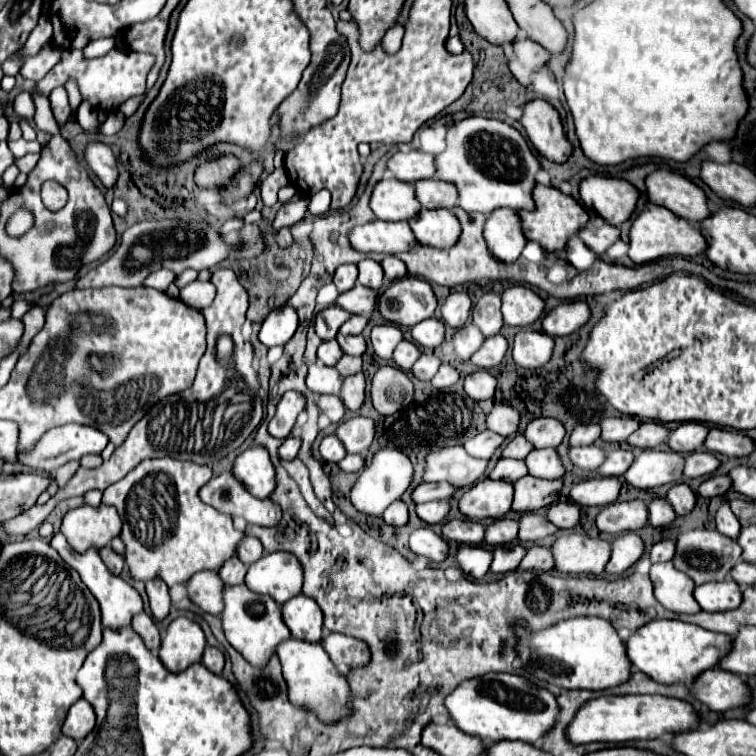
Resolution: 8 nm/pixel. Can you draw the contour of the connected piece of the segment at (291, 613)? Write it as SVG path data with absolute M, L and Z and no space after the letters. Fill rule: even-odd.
M299 594L281 608L283 620L291 630L293 638L307 640L307 642L321 642L323 638L323 612L321 608L309 600L307 596Z

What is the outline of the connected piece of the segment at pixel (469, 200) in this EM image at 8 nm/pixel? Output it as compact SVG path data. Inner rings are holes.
M465 118L453 124L447 132L447 148L435 158L437 164L437 178L455 182L459 188L459 206L469 212L483 212L491 214L497 208L513 208L513 210L535 210L533 202L533 188L535 188L535 174L541 170L541 162L535 152L529 148L527 140L515 130L513 126L491 120L491 118Z

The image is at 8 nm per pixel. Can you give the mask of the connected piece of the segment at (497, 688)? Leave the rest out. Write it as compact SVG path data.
M485 674L461 682L447 698L445 706L455 720L457 728L467 734L479 736L485 742L499 740L523 740L537 742L543 738L557 722L559 704L553 692L537 688L523 676L517 674Z

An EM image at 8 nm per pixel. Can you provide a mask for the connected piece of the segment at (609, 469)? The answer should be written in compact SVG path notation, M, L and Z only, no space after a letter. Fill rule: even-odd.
M613 450L607 454L607 460L597 470L601 476L623 476L633 464L635 456L629 450Z

